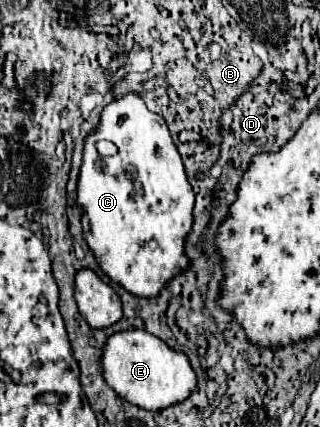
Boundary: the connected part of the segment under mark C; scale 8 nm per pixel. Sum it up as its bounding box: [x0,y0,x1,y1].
[77,93,195,299]

